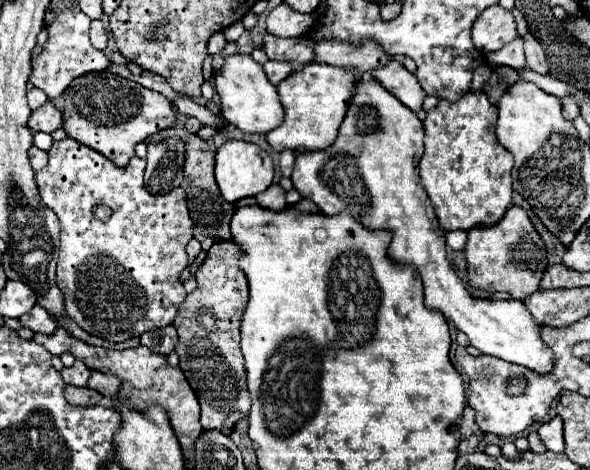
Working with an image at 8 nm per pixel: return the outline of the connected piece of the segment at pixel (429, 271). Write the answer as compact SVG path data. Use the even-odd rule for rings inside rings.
M357 80L355 94L349 100L349 108L345 120L341 122L337 140L325 150L309 150L301 152L295 160L293 168L293 186L299 190L303 198L313 200L321 212L337 214L341 210L349 210L361 224L371 230L391 230L393 240L389 246L389 258L399 264L411 264L423 278L425 286L425 306L429 310L439 310L445 318L453 320L455 326L467 334L471 346L481 350L483 354L525 366L537 374L549 374L555 366L555 358L551 348L541 340L541 326L533 320L529 310L521 300L481 300L473 298L465 292L463 282L453 272L451 264L447 262L447 248L445 248L445 234L439 228L435 218L431 200L425 188L419 182L417 164L423 156L423 124L419 118L405 108L391 92L387 92L379 80Z

